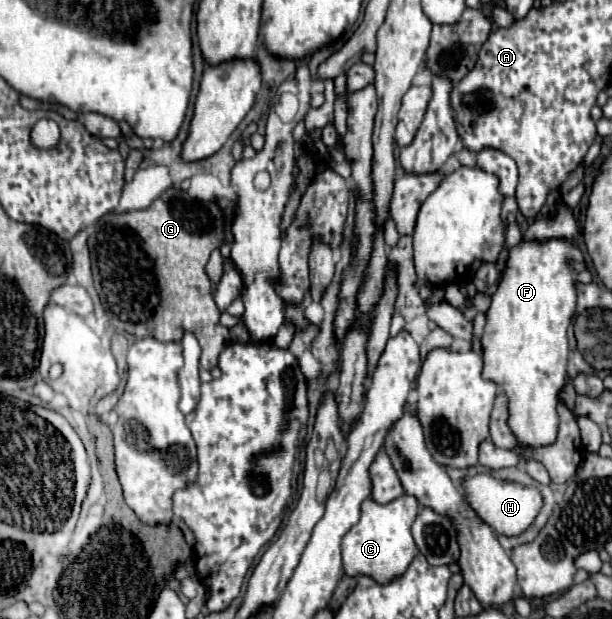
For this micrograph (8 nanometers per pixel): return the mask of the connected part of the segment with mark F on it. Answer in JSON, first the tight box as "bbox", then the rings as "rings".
{"bbox":[482,239,582,447],"rings":[[[550,239],[544,243],[522,241],[508,255],[508,265],[502,281],[492,295],[490,309],[486,311],[486,327],[482,335],[484,371],[482,377],[500,385],[508,397],[508,423],[510,431],[522,447],[546,447],[558,435],[558,403],[560,391],[566,383],[568,365],[568,337],[566,329],[576,309],[576,273],[568,267],[568,259],[582,261],[582,251],[566,239]]]}

